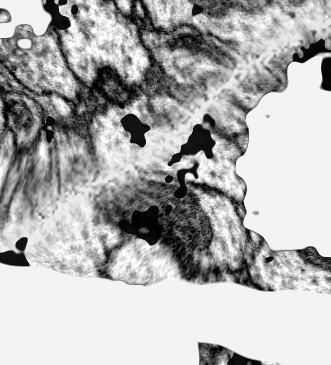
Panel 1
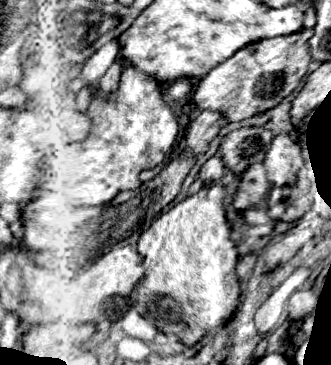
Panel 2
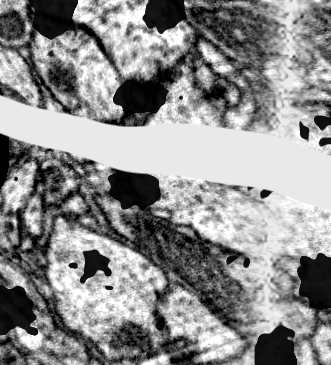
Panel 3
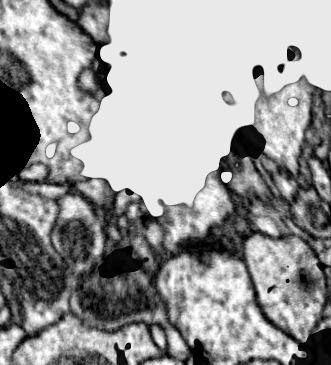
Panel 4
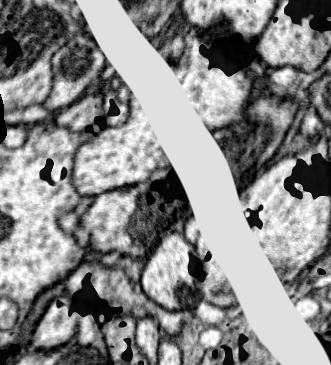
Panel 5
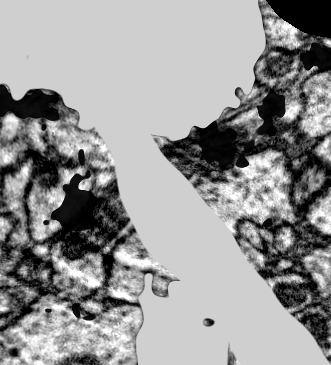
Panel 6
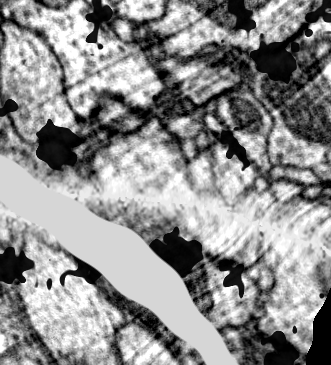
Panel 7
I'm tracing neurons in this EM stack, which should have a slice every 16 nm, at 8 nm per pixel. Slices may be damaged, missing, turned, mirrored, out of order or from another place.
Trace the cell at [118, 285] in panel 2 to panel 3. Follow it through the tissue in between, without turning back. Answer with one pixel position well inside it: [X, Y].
[196, 336]

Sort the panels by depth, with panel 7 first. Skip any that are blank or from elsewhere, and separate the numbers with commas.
7, 6, 1, 5, 4, 3, 2

